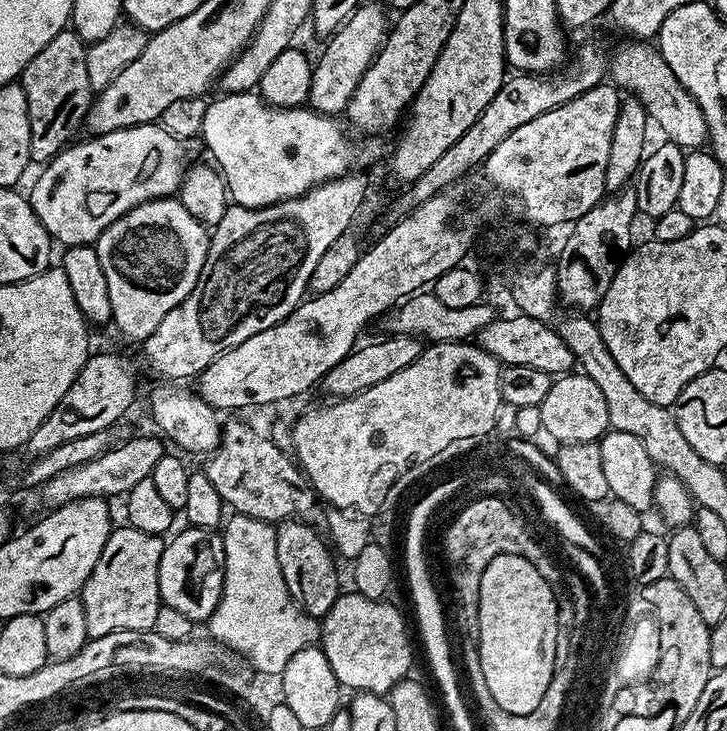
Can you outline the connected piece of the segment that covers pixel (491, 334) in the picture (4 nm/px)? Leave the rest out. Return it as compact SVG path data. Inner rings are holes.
M523 314L515 315L501 315L475 336L475 343L479 344L482 350L486 350L486 354L500 361L501 365L534 366L534 370L546 370L554 378L559 378L577 367L570 346L562 342L551 323Z

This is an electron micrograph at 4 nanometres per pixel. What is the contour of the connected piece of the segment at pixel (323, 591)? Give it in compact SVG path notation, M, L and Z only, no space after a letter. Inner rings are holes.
M298 519L286 520L276 528L278 564L293 602L313 618L323 618L340 597L333 553L325 537Z

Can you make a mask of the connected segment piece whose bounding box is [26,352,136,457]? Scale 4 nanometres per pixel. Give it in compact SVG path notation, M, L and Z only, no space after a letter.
M104 352L101 356L89 355L88 361L82 366L78 378L66 390L62 402L50 410L50 414L30 434L26 448L32 451L33 457L62 446L62 442L70 442L70 438L86 438L86 434L94 434L98 430L119 425L120 419L128 412L132 399L136 396L136 380L124 369L124 364L116 356Z

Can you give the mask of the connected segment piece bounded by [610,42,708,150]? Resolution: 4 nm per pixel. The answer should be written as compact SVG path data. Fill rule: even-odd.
M628 42L616 53L610 56L610 80L617 89L631 94L646 110L649 121L660 127L660 132L665 141L677 144L685 150L696 150L707 141L708 127L706 118L694 102L694 98L674 78L674 70L666 66L666 62L660 57L659 51L648 42Z

